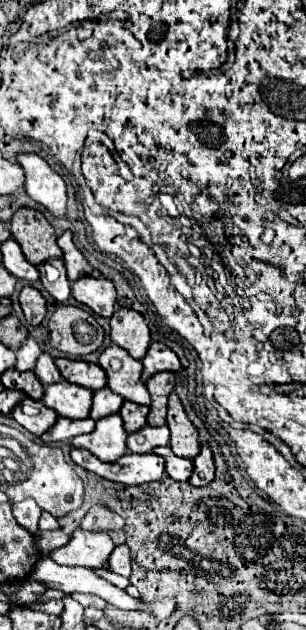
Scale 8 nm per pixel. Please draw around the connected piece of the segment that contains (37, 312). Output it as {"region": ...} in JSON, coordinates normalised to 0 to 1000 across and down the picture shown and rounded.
{"region":[[[78,454],[72,457],[65,486],[72,486],[72,495],[85,502],[85,511],[105,514],[105,517],[124,517],[144,508],[144,502],[150,502],[150,476],[105,454]]]}

